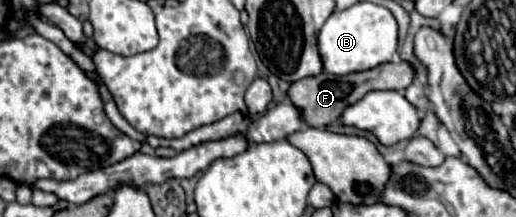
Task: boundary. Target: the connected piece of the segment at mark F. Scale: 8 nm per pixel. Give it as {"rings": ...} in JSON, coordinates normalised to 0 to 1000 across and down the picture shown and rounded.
{"rings":[[[773,281],[773,290],[742,290],[731,300],[723,318],[711,327],[696,327],[696,336],[676,336],[665,355],[641,346],[641,336],[622,336],[614,355],[591,355],[576,382],[564,392],[560,410],[560,447],[572,484],[583,484],[583,502],[591,502],[591,567],[607,576],[607,585],[634,585],[641,567],[649,567],[665,512],[684,484],[688,465],[696,465],[700,447],[707,447],[715,419],[727,410],[766,410],[766,419],[785,419],[804,355],[804,318],[789,281]]]}

